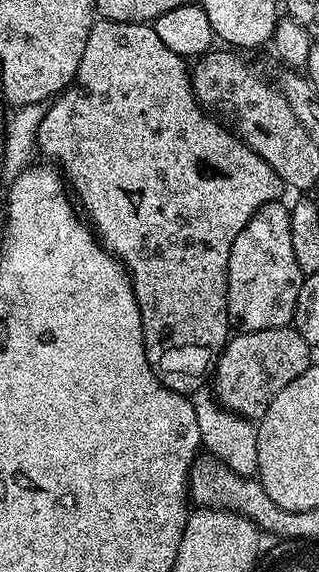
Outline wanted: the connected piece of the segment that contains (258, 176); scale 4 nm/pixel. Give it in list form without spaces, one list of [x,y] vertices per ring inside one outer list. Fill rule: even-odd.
[[[94,21],[91,32],[87,36],[87,48],[83,48],[83,60],[79,60],[79,68],[76,78],[73,79],[73,85],[60,96],[52,99],[45,111],[42,123],[39,124],[36,149],[41,154],[45,153],[47,157],[61,162],[57,164],[67,175],[68,185],[88,225],[95,231],[101,245],[110,254],[116,256],[129,273],[135,300],[139,304],[141,313],[141,327],[149,367],[166,379],[193,378],[200,370],[207,369],[208,371],[231,337],[231,329],[229,330],[229,326],[231,327],[229,317],[231,244],[235,236],[239,236],[239,232],[247,228],[247,220],[251,220],[251,216],[255,216],[259,208],[263,208],[269,202],[278,201],[282,197],[281,193],[286,193],[287,190],[285,182],[279,180],[275,168],[271,168],[267,160],[251,152],[249,145],[242,142],[228,125],[222,124],[216,117],[210,116],[204,109],[199,108],[197,97],[193,95],[191,70],[186,59],[171,52],[171,48],[167,48],[167,44],[159,40],[152,25],[143,22]]]

